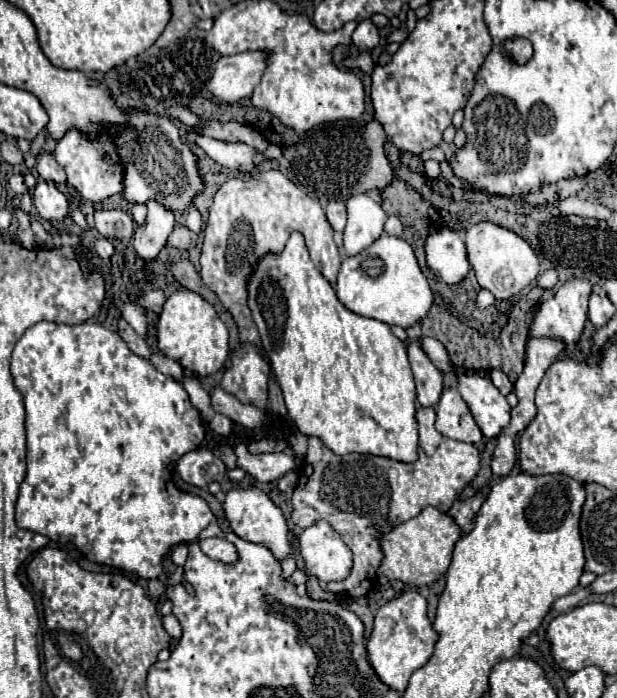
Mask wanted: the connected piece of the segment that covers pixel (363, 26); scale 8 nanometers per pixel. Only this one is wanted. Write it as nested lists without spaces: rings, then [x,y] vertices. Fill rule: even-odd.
[[[363,20],[355,28],[351,40],[353,40],[353,46],[357,46],[359,50],[373,50],[379,44],[379,30],[371,20]]]

